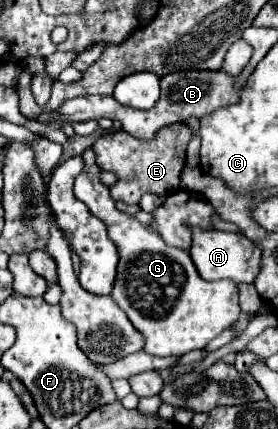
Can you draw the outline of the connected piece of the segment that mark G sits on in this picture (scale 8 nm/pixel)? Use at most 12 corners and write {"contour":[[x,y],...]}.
{"contour":[[91,149],[75,197],[119,247],[111,297],[159,357],[239,319],[239,289],[115,209]]}

